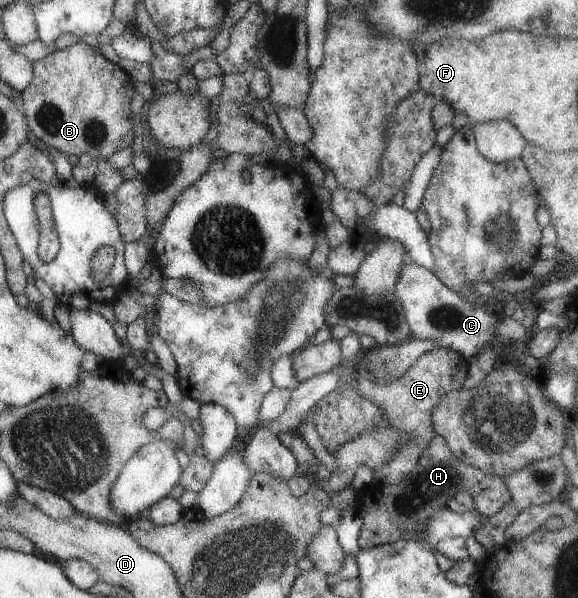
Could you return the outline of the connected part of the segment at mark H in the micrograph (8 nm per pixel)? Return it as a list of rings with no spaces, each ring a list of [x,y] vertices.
[[[436,434],[420,453],[412,472],[408,472],[398,484],[392,484],[390,488],[394,492],[386,494],[386,500],[374,500],[368,506],[363,504],[364,512],[360,514],[362,526],[356,538],[358,548],[370,548],[400,539],[418,541],[424,522],[428,522],[428,516],[444,510],[448,498],[460,491],[470,494],[473,510],[484,517],[498,512],[510,500],[502,477],[486,474],[460,462],[452,456],[443,438]]]

